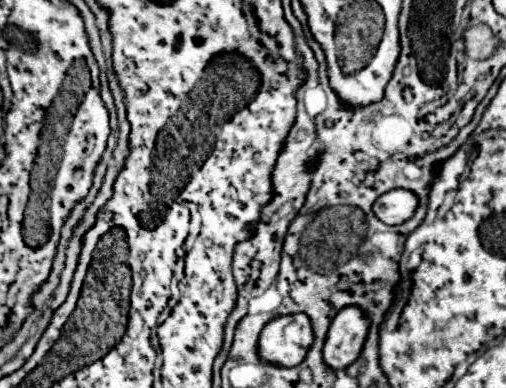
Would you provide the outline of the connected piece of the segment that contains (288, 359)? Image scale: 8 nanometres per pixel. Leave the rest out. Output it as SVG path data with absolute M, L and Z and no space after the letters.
M305 314L277 316L259 336L259 358L267 364L291 368L303 362L311 344L313 330Z

